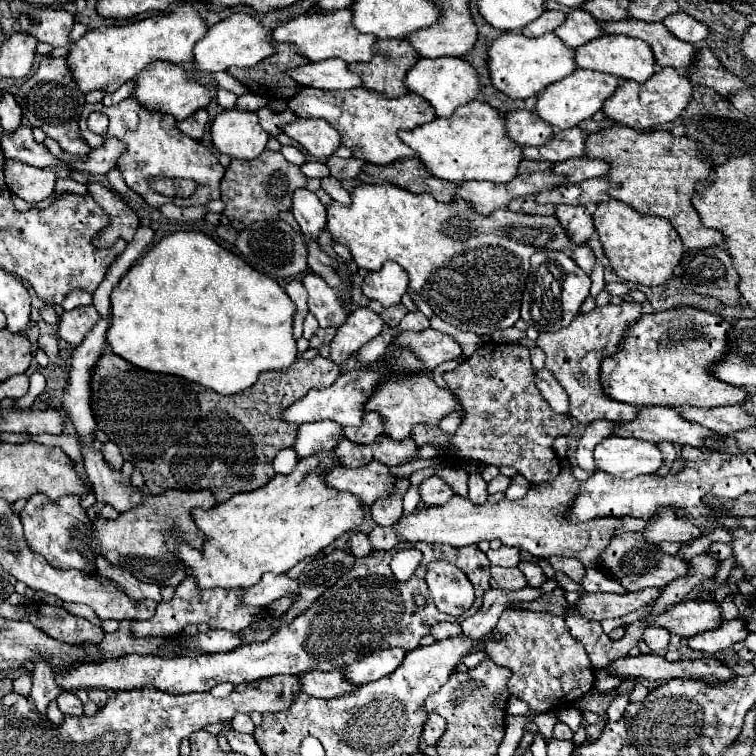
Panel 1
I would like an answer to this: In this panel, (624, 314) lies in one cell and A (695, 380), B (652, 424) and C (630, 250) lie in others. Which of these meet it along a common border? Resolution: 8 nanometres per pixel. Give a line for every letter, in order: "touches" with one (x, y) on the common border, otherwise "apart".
A: touches (613, 354)
B: touches (628, 420)
C: apart

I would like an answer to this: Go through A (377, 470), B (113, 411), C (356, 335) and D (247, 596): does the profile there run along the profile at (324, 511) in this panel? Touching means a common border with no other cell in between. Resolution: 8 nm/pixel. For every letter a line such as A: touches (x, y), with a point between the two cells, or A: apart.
A: touches (339, 490)
B: touches (247, 491)
C: apart
D: touches (261, 576)

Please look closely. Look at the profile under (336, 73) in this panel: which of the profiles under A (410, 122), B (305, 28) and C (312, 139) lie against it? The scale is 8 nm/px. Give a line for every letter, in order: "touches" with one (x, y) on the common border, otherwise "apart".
A: touches (332, 90)
B: touches (331, 59)
C: apart

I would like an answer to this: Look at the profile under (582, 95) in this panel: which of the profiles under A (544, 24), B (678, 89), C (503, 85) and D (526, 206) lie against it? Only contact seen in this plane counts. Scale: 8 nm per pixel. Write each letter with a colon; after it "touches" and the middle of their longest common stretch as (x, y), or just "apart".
A: apart
B: touches (611, 94)
C: touches (556, 82)
D: apart

